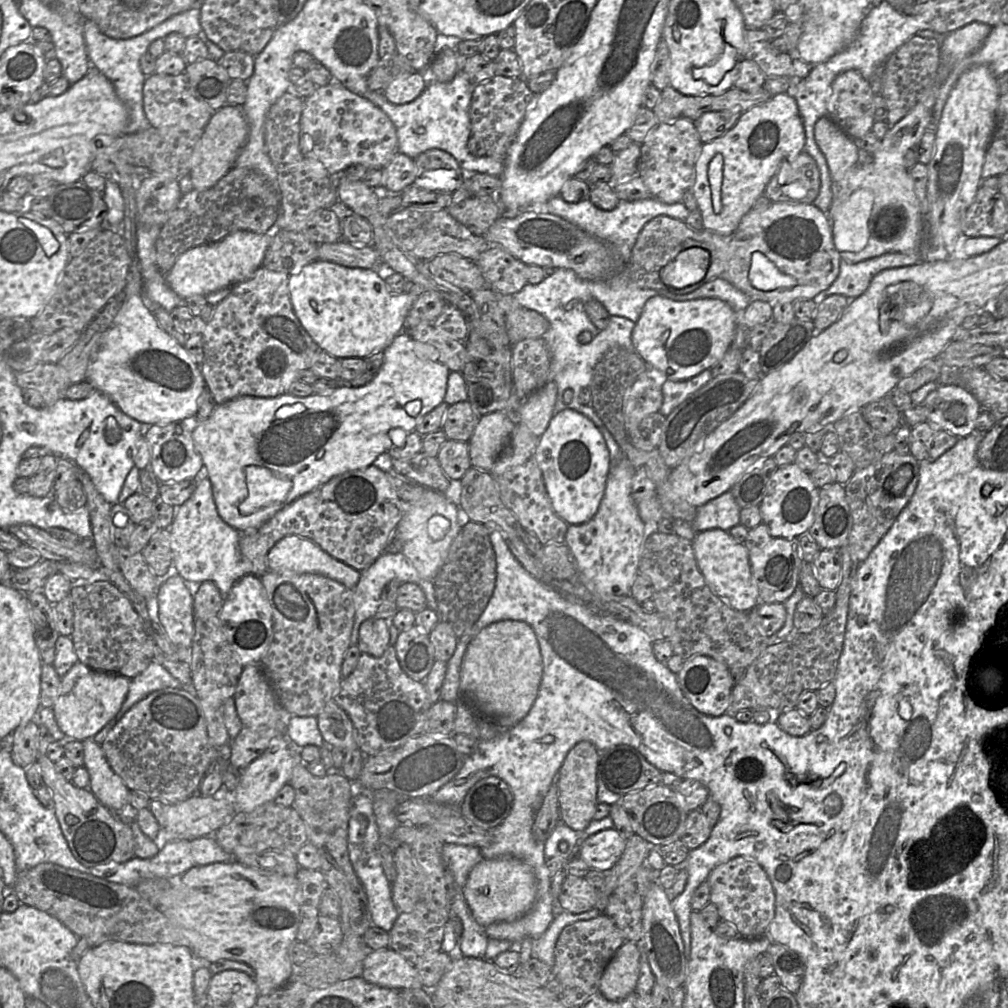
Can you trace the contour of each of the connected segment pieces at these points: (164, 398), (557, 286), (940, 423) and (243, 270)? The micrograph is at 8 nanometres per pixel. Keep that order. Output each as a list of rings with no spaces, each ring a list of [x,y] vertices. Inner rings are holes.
[[[137,248],[136,254],[128,251],[128,255],[130,264],[123,290],[123,305],[111,327],[101,335],[98,350],[87,368],[86,380],[95,390],[107,396],[124,414],[140,423],[164,426],[194,418],[198,411],[198,399],[205,389],[200,366],[196,365],[183,345],[159,326],[154,314],[145,306]]]
[[[558,268],[554,271],[554,273],[547,278],[545,278],[542,282],[536,285],[526,284],[519,292],[513,294],[514,298],[519,302],[519,304],[529,310],[534,310],[544,316],[549,321],[549,329],[544,333],[542,339],[545,341],[549,352],[550,352],[550,380],[554,381],[557,385],[557,398],[554,406],[554,414],[565,410],[575,410],[578,413],[584,415],[588,419],[590,419],[594,425],[601,431],[603,438],[606,442],[606,445],[609,450],[610,458],[611,458],[611,467],[613,464],[619,462],[623,458],[623,454],[616,443],[615,439],[611,435],[611,433],[607,430],[602,420],[599,418],[597,413],[592,407],[586,406],[580,402],[580,392],[584,389],[588,388],[592,382],[594,369],[597,363],[601,360],[604,354],[610,349],[621,346],[629,351],[635,351],[631,340],[632,330],[635,326],[635,323],[627,318],[620,316],[610,316],[609,323],[607,327],[600,331],[589,319],[586,314],[584,304],[577,300],[580,296],[589,296],[592,295],[587,289],[587,281],[605,281],[610,280],[610,284],[612,283],[613,287],[620,287],[620,273],[614,271],[609,277],[600,280],[585,280],[579,278],[573,270]],[[588,331],[592,334],[593,339],[590,343],[582,345],[578,341],[578,335],[583,332]]]
[[[940,384],[921,405],[927,409],[926,422],[959,438],[975,432],[983,409],[972,393],[956,384]]]
[[[275,222],[265,234],[239,230],[218,242],[193,247],[184,252],[165,274],[166,282],[178,296],[187,299],[246,281],[262,265],[267,249],[280,230]]]

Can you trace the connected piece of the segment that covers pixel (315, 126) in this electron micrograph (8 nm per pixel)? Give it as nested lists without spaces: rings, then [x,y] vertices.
[[[337,81],[320,86],[304,99],[300,121],[300,147],[306,156],[319,160],[332,175],[342,173],[353,164],[362,164],[368,169],[385,167],[399,153],[396,128],[390,118],[368,99],[352,93]]]

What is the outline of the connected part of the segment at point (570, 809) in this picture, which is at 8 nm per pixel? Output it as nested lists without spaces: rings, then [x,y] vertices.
[[[580,741],[570,749],[557,774],[560,822],[574,830],[584,831],[593,820],[598,804],[597,777],[600,754],[591,742]]]

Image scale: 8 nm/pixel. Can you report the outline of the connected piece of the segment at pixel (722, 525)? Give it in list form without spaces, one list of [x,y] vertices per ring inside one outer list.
[[[727,491],[697,507],[691,526],[696,533],[711,529],[729,531],[740,524],[740,511],[731,491]]]

